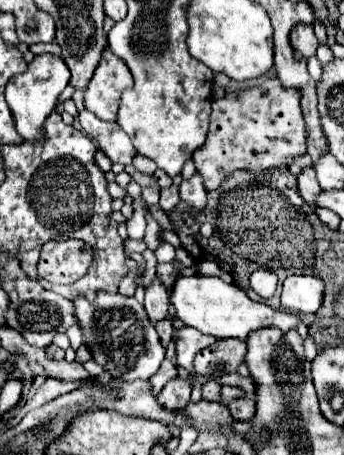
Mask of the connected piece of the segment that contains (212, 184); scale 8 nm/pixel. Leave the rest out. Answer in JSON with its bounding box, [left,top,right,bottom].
[194,79,306,189]

